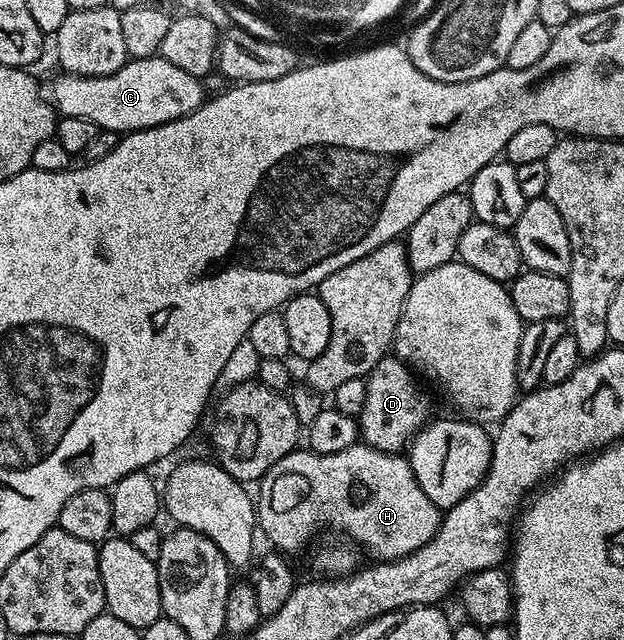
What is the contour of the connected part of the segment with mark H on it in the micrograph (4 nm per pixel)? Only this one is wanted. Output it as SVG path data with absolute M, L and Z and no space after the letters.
M365 443L349 445L344 451L336 451L335 453L312 453L309 451L289 453L284 455L284 459L280 459L276 464L270 466L269 476L269 481L271 480L270 486L256 493L256 525L260 530L261 536L263 533L274 544L271 546L275 550L281 551L286 555L291 555L290 553L296 552L297 549L304 548L321 529L343 529L351 537L347 537L351 542L357 543L363 550L366 548L374 556L374 559L381 559L383 562L396 561L399 557L409 557L411 553L416 552L420 547L424 547L424 543L431 541L436 535L439 523L443 519L443 514L439 508L421 490L420 483L414 478L413 469L405 456L397 453L385 453L379 449L373 449L372 446Z

